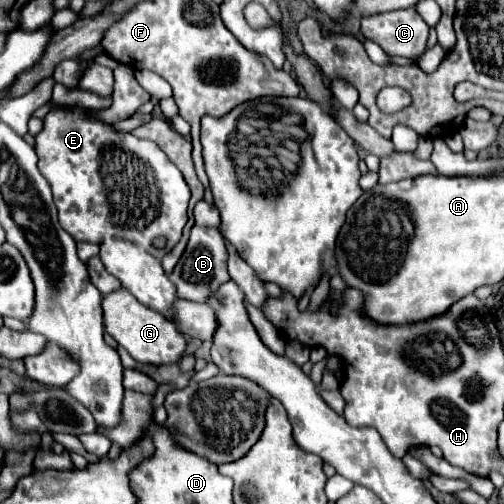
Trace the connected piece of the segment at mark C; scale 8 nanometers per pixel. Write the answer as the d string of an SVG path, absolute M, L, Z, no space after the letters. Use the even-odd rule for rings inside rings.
M413 7L361 17L361 31L367 39L379 43L385 53L409 59L421 57L429 39L429 25Z

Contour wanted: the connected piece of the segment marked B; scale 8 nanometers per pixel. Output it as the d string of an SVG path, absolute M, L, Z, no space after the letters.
M195 225L191 229L191 237L189 237L185 253L181 255L173 273L169 275L169 279L177 287L177 297L205 303L211 297L211 293L215 293L217 287L229 279L227 259L229 259L229 251L227 251L227 243L221 231L217 227L197 227Z

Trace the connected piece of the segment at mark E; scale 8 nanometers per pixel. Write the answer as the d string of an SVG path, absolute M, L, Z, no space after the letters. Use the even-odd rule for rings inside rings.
M83 107L53 109L43 119L43 129L35 135L35 151L39 157L39 171L45 175L53 189L53 201L59 211L61 227L75 241L101 243L103 237L123 237L135 241L145 251L161 259L181 239L181 231L187 223L189 187L181 171L169 161L169 157L153 143L135 137L127 131L115 131L111 123L93 119ZM165 237L167 245L157 249L153 239Z

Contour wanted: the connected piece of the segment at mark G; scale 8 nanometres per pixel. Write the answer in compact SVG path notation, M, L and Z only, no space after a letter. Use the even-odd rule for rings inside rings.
M127 289L113 291L103 299L103 319L105 319L105 331L121 347L125 347L127 353L139 363L171 365L177 363L187 349L187 339L179 333L175 323L169 321L165 315L139 303Z

